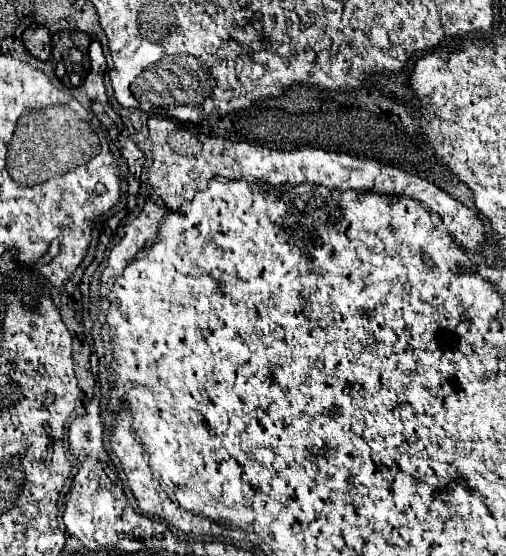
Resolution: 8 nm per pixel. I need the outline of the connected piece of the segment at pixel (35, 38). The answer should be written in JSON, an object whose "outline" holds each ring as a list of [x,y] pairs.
{"outline":[[[38,25],[38,29],[26,29],[24,31],[24,47],[40,61],[46,61],[50,57],[50,33],[46,31],[46,27]]]}

